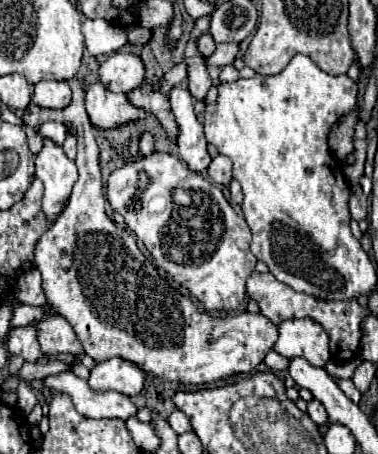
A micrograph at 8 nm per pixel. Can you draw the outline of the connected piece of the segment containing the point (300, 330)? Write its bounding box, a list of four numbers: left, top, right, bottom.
[272,318,330,366]

